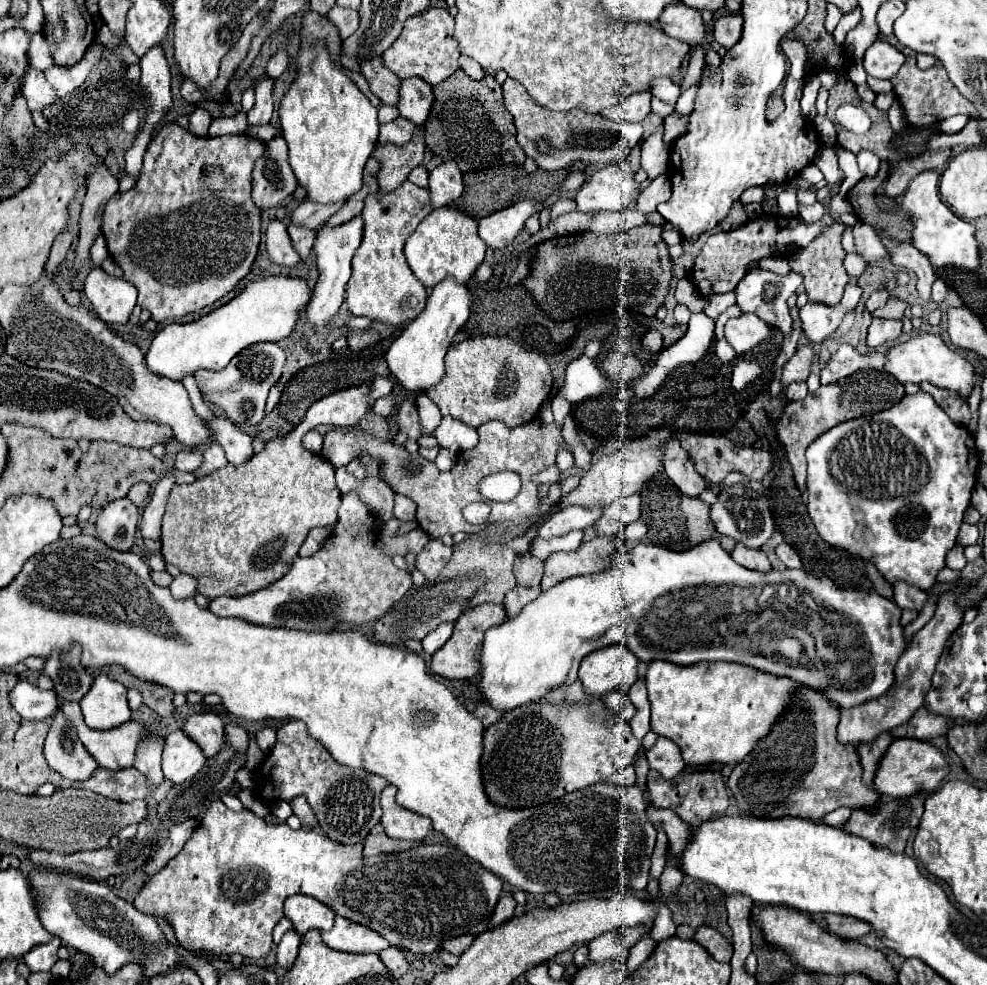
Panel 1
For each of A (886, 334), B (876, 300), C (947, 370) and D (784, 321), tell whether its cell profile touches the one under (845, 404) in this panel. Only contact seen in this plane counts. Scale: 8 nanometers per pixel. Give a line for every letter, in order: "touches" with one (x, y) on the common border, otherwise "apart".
A: apart
B: apart
C: touches (892, 376)
D: apart

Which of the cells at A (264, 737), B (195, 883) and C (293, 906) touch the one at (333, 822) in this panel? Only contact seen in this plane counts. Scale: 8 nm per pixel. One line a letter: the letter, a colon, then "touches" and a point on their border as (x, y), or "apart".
A: touches (274, 743)
B: touches (336, 841)
C: apart

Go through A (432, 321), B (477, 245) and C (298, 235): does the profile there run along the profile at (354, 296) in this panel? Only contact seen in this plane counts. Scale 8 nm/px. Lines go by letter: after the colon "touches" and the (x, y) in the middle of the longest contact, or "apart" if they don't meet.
A: touches (418, 314)
B: touches (405, 256)
C: apart

